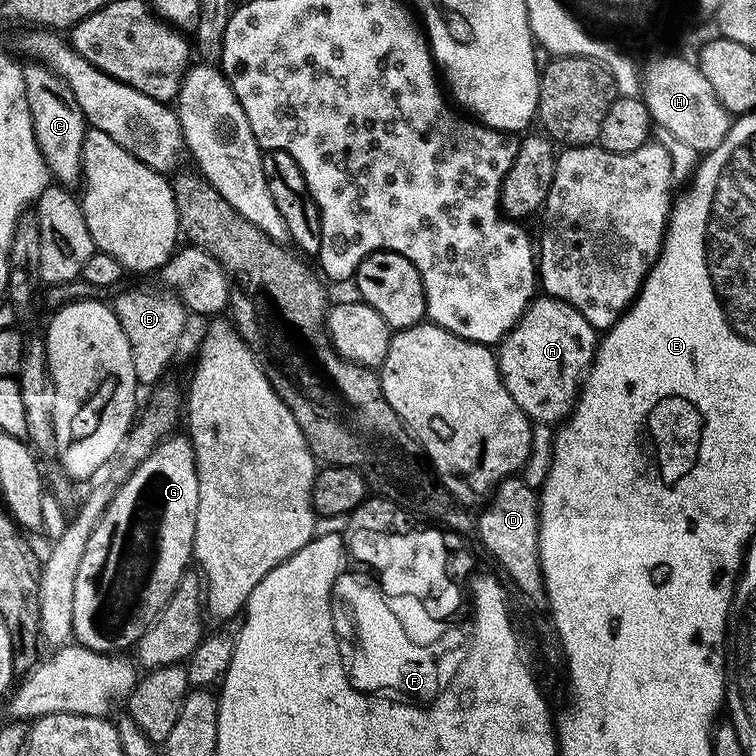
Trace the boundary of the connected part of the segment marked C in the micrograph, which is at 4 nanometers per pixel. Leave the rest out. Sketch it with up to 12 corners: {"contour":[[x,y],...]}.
{"contour":[[23,67],[35,140],[61,185],[81,179],[88,123],[73,91]]}

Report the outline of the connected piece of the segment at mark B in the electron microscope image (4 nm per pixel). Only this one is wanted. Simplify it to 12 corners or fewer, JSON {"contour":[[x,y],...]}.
{"contour":[[132,288],[114,311],[136,383],[156,386],[190,312],[175,295]]}

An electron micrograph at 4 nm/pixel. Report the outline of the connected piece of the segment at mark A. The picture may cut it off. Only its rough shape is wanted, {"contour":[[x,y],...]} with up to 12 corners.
{"contour":[[537,295],[495,349],[537,425],[576,406],[597,328]]}

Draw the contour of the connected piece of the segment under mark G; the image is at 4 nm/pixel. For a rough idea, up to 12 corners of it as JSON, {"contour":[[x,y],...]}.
{"contour":[[187,435],[128,475],[136,521],[89,547],[75,643],[135,646],[189,571],[198,474]]}

